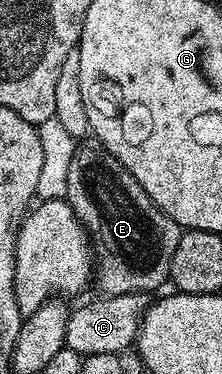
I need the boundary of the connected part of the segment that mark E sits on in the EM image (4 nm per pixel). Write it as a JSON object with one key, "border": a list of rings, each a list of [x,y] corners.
{"border":[[[94,145],[75,148],[74,158],[68,167],[68,191],[64,198],[90,238],[93,284],[98,284],[97,292],[107,297],[155,291],[162,284],[167,284],[170,257],[176,255],[176,243],[180,243],[184,230],[146,194],[144,187],[136,183],[134,176],[114,156],[107,153],[105,148]]]}

